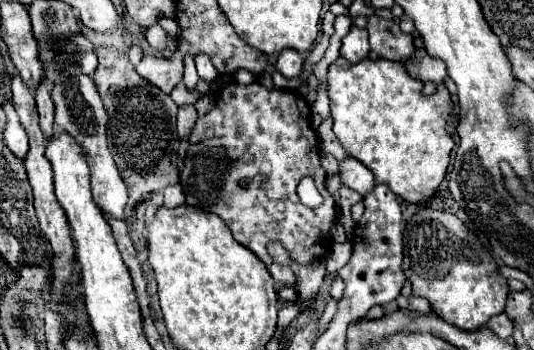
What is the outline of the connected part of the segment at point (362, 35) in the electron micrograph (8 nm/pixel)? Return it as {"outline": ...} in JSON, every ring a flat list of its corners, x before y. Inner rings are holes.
{"outline":[[350,27,348,35,342,39,340,55,344,59,348,59,350,63,358,63,358,61,368,57,368,51,370,51,368,31,366,29,358,29,358,27]]}

